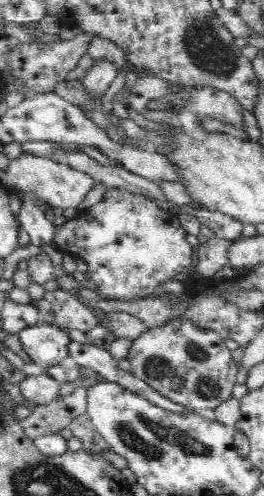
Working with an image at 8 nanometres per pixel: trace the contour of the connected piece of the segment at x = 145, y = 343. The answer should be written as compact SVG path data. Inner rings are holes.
M186 317L175 319L159 327L146 329L135 341L132 341L127 359L131 364L130 372L147 382L165 397L194 409L215 409L221 403L233 398L233 387L237 385L238 362L225 346L223 338L215 331L198 329Z

